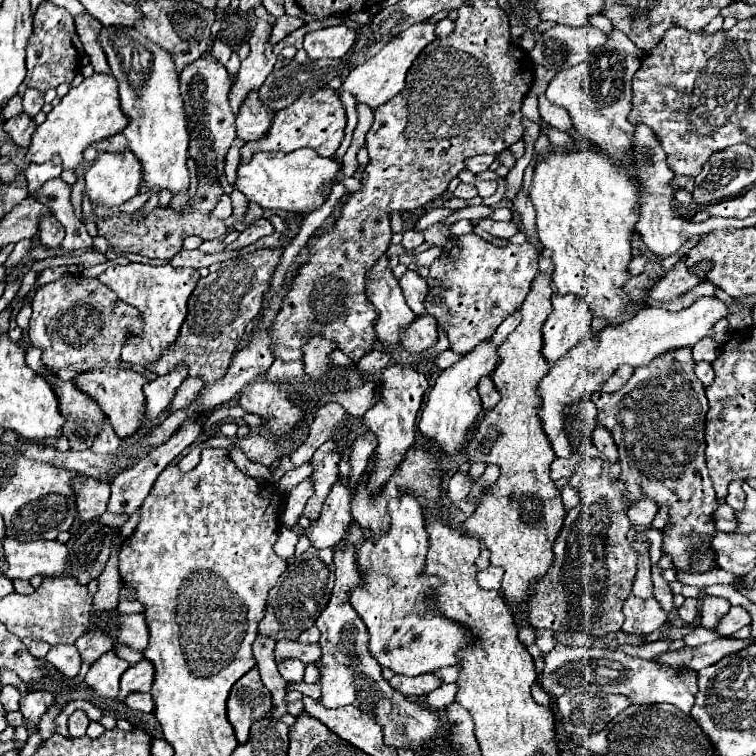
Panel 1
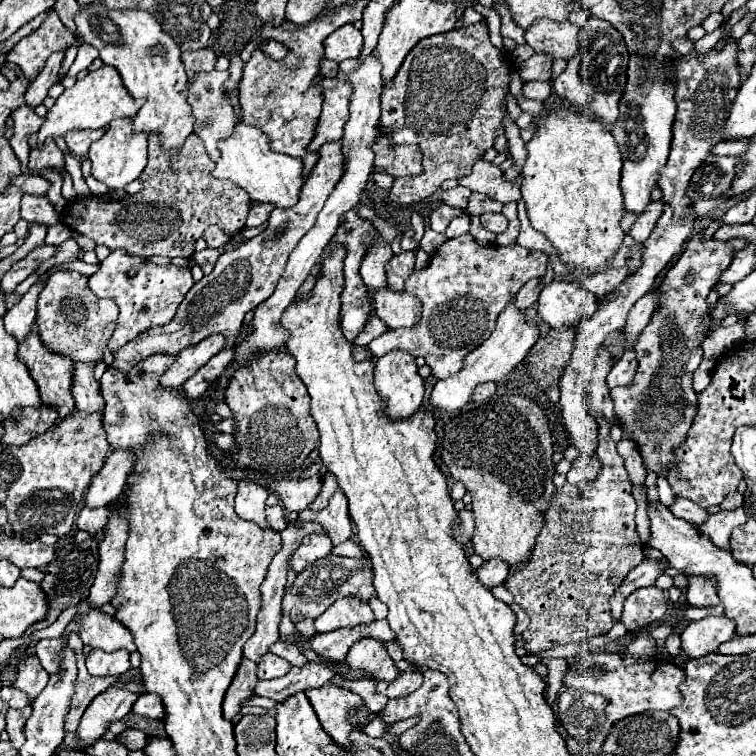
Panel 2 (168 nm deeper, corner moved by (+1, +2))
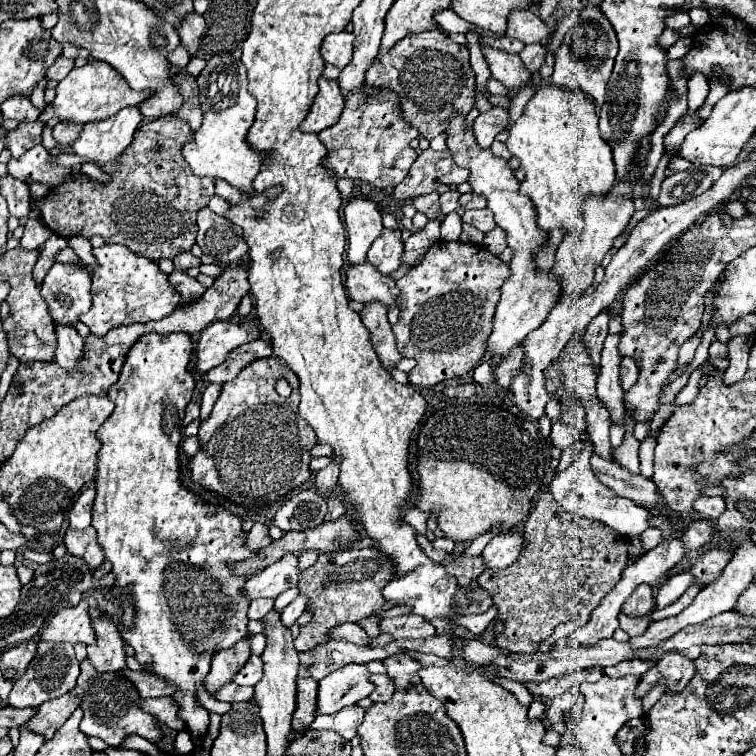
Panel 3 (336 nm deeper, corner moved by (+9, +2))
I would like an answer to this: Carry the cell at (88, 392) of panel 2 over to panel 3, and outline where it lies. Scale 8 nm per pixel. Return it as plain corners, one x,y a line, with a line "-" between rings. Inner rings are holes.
60,325
60,329
56,329
56,337
58,337
56,363
64,371
74,371
84,355
84,339
76,333
74,327
68,325

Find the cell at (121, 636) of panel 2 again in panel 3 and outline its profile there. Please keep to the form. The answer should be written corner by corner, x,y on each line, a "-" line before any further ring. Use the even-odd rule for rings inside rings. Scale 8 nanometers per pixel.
82,599
76,607
60,607
44,627
40,639
44,641
68,641
68,643
94,643
96,633
88,615
88,605

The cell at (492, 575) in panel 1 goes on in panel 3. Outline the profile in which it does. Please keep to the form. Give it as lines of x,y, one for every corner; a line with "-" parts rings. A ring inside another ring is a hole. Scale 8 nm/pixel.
520,531
496,535
482,553
486,569
506,569
508,565
512,565
512,561
518,559
522,547
524,547
524,537

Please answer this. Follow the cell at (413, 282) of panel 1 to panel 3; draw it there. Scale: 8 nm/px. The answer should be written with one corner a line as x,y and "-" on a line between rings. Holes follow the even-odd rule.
384,229
384,233
372,243
368,249
368,261
382,273
392,275
402,265
404,243
400,239
400,231

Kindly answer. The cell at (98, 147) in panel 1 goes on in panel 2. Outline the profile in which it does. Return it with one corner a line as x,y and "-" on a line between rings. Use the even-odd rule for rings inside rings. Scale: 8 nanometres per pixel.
84,129
84,131
72,131
72,133
66,133
64,139
66,139
66,145
70,147
70,151
76,155
76,157
86,157
88,155
88,147
90,143
94,143
96,139
100,139
104,135
104,129

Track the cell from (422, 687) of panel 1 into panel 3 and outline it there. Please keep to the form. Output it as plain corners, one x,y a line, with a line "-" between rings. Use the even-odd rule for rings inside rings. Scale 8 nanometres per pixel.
372,675
372,681
376,685
376,689
370,693
370,699
374,703
378,701
388,701
394,695
394,683
388,675

